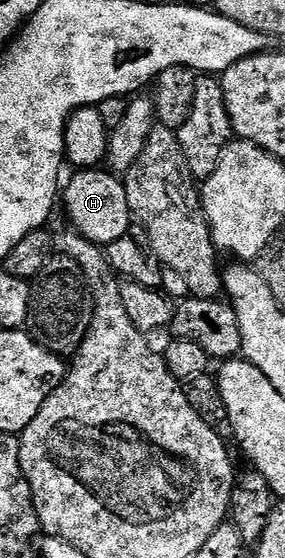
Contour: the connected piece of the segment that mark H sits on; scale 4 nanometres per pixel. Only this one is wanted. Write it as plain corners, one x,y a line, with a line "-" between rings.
93,168
91,170
77,169
72,179
67,179
66,185
62,190
62,210
68,213
71,229
77,234
81,234
86,240
90,240
94,245
106,248
110,244
114,244
114,240
126,236
126,232
132,229
134,219
130,212
130,204
126,200
126,188
123,181
117,175
109,172
104,168

